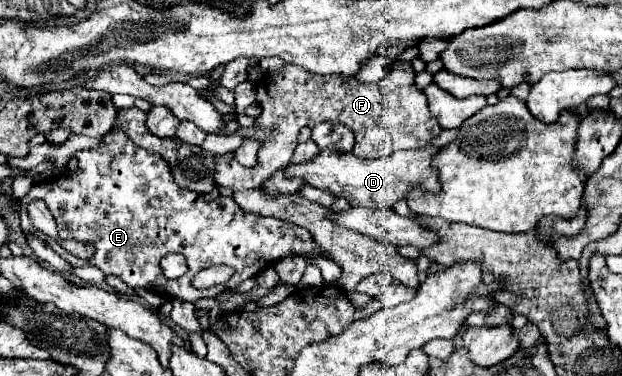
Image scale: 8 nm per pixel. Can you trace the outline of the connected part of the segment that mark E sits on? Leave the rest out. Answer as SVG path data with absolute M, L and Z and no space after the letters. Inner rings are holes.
M111 129L99 147L76 152L72 157L79 161L81 173L77 177L57 177L35 183L29 195L19 201L19 215L23 233L33 233L49 243L49 247L73 267L97 265L103 273L121 277L129 287L147 287L167 295L165 299L193 303L201 297L217 297L227 289L235 289L241 281L255 277L281 257L329 257L313 241L313 235L299 225L243 211L233 197L219 195L217 199L207 201L201 195L195 195L195 191L183 191L171 179L171 169L161 155L135 147L119 129ZM37 199L45 201L49 209L57 205L53 213L57 215L57 231L61 239L73 237L95 245L95 255L91 259L69 255L57 241L31 225L27 207ZM59 209L65 209L65 213L59 215ZM167 253L181 253L187 261L189 271L179 279L165 279L161 271L159 261ZM211 265L231 267L231 279L209 289L191 287L191 277Z

